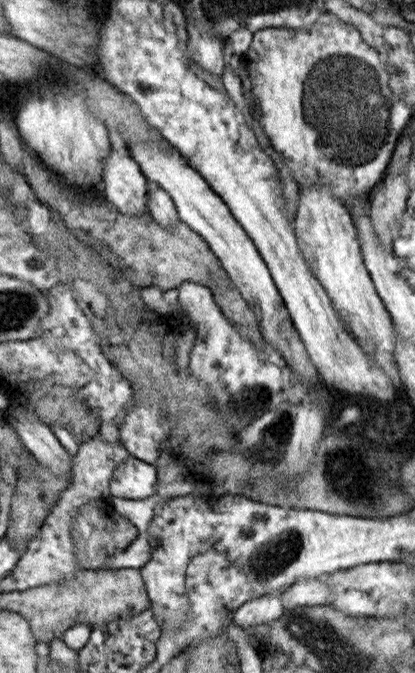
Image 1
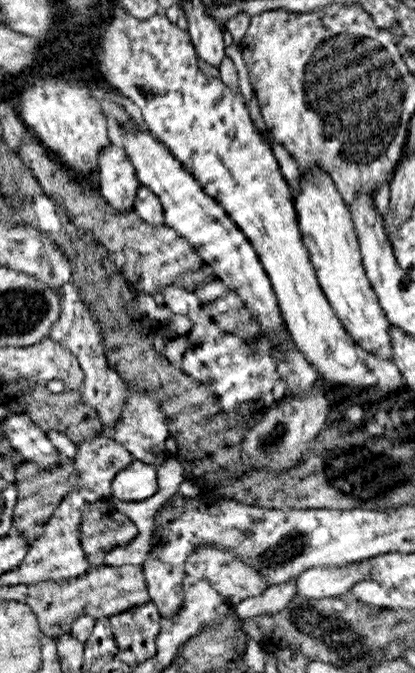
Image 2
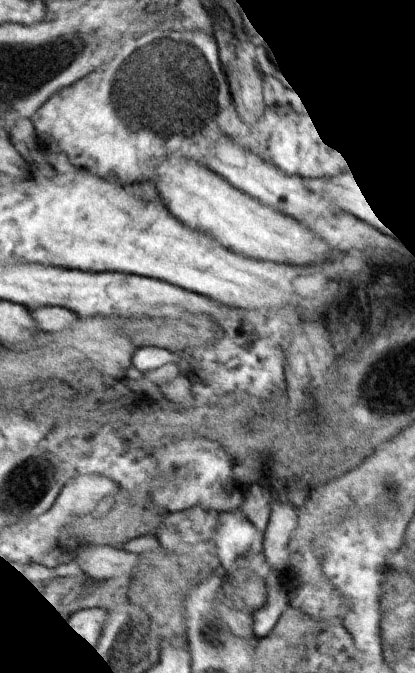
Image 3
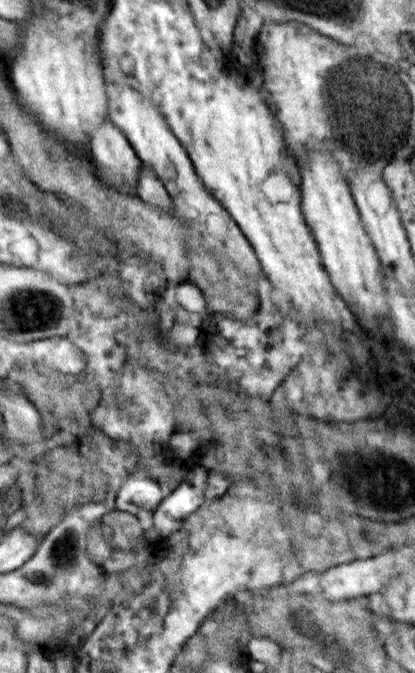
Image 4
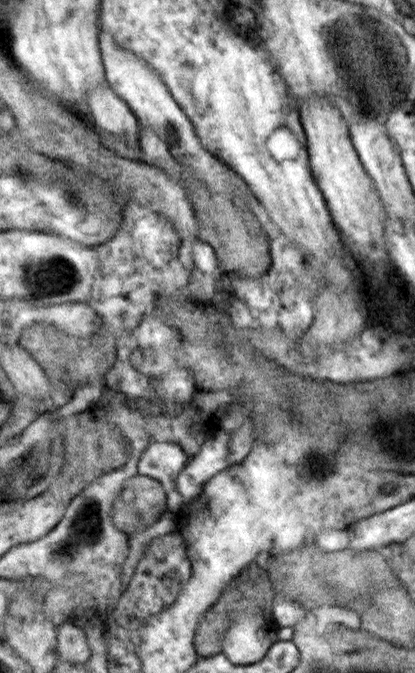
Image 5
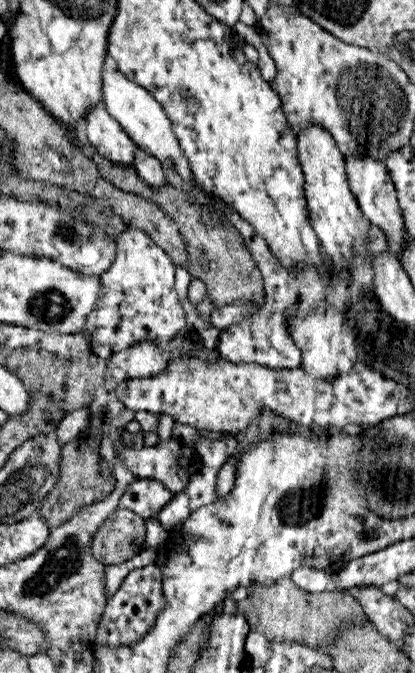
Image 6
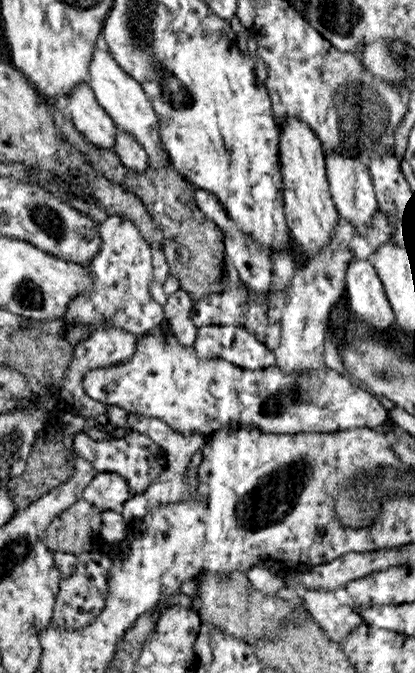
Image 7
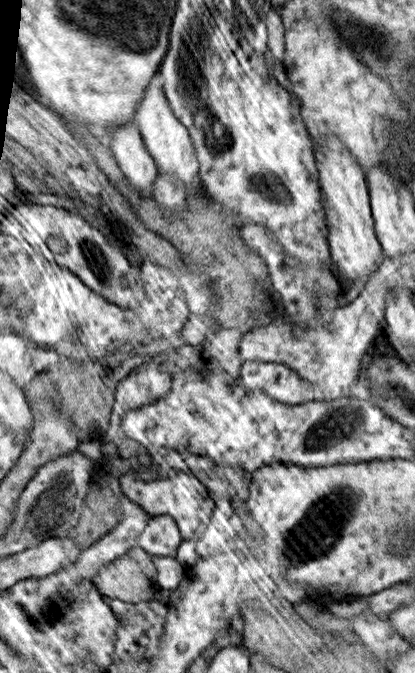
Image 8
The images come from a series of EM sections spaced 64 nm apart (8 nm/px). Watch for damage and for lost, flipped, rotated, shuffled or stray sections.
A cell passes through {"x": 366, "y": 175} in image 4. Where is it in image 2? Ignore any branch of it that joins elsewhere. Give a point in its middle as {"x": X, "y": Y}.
{"x": 405, "y": 304}

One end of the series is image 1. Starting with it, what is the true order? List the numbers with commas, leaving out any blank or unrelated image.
1, 2, 3, 4, 5, 6, 7, 8

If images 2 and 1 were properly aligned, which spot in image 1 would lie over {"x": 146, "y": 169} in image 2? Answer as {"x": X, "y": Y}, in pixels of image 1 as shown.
{"x": 153, "y": 165}

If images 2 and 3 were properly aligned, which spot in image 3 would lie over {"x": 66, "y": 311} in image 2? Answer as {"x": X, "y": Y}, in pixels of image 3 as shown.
{"x": 59, "y": 457}

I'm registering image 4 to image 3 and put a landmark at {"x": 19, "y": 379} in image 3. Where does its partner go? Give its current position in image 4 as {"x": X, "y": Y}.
{"x": 89, "y": 220}

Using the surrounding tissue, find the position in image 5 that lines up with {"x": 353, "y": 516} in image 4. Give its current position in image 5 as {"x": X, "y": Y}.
{"x": 371, "y": 471}

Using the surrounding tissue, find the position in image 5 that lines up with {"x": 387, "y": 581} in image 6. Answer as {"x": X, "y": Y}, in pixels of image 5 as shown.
{"x": 410, "y": 535}

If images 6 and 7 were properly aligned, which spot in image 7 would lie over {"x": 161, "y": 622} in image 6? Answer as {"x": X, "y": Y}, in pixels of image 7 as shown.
{"x": 110, "y": 615}

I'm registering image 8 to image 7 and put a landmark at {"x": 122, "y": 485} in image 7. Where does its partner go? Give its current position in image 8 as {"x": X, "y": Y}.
{"x": 172, "y": 529}

